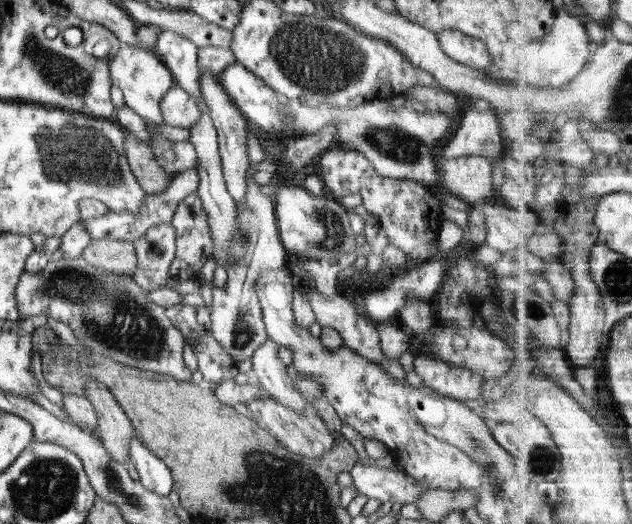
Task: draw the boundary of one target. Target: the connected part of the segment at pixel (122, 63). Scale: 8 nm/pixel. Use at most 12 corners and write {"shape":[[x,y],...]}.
{"shape":[[121,44],[112,84],[144,120],[163,124],[160,100],[175,84],[158,56]]}

